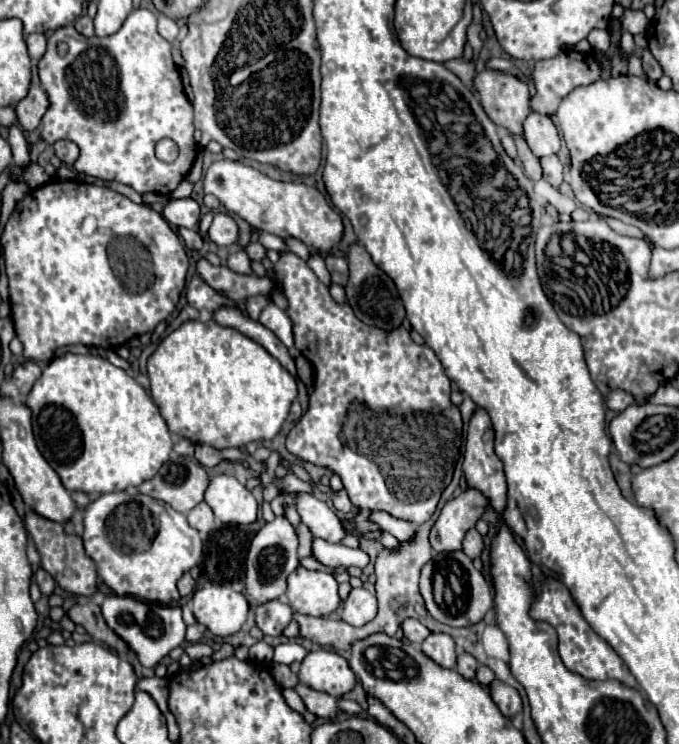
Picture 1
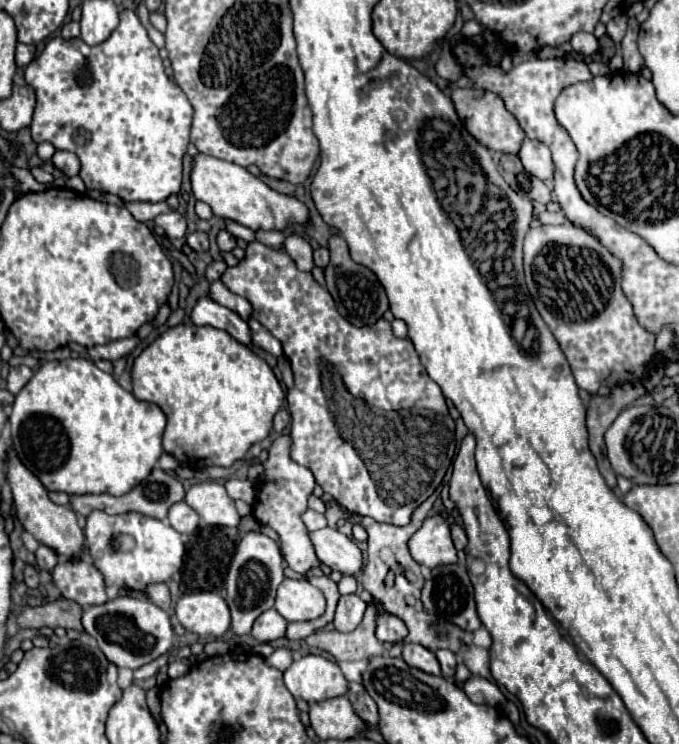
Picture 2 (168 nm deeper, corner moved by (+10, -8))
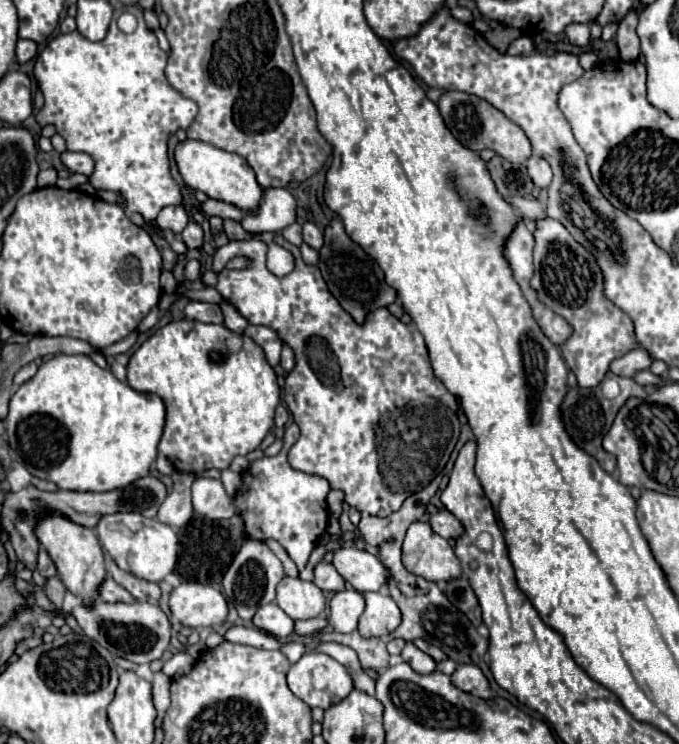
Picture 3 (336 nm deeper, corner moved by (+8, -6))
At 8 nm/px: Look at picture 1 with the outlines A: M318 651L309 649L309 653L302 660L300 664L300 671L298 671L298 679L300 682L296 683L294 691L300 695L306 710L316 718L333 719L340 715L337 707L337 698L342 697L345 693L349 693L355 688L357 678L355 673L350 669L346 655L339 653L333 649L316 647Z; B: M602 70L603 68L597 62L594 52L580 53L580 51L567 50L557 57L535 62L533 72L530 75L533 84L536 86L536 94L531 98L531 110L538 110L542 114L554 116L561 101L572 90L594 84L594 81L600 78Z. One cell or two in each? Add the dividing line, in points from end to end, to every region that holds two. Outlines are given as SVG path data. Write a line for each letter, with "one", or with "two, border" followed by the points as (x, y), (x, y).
A: two, border (300, 682), (319, 690), (337, 697)
B: one

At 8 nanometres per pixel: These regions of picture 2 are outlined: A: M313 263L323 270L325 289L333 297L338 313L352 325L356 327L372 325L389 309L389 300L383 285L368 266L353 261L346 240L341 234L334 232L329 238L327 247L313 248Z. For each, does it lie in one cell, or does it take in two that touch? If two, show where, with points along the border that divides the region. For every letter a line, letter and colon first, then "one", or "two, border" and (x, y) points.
A: two, border (327, 247), (328, 261), (324, 269)

